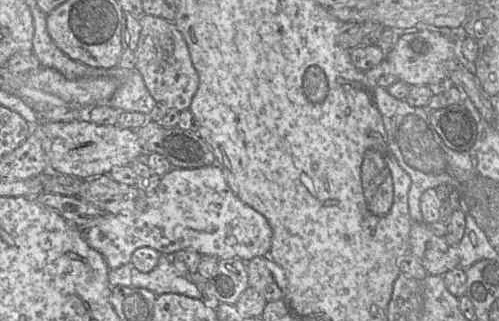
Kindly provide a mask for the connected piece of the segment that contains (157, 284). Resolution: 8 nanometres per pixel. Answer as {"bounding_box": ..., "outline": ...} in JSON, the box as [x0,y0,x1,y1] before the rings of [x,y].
{"bounding_box":[132,255,204,299],"outline":[[[162,255],[157,266],[150,272],[140,272],[132,266],[132,287],[146,288],[156,296],[174,293],[196,299],[204,299],[204,294],[190,277],[183,276],[173,265],[171,258]]]}

